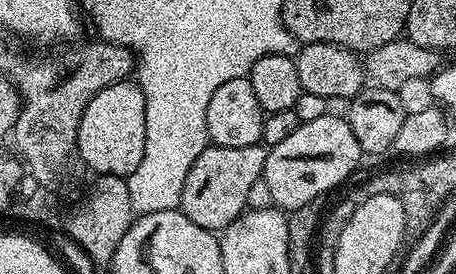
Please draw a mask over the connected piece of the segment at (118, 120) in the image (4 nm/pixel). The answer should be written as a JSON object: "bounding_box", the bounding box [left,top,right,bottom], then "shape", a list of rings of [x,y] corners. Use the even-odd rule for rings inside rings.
{"bounding_box":[77,82,147,177],"shape":[[[136,82],[116,83],[103,89],[87,105],[77,133],[77,148],[90,172],[98,176],[120,175],[127,177],[145,156],[147,117],[145,98]]]}

